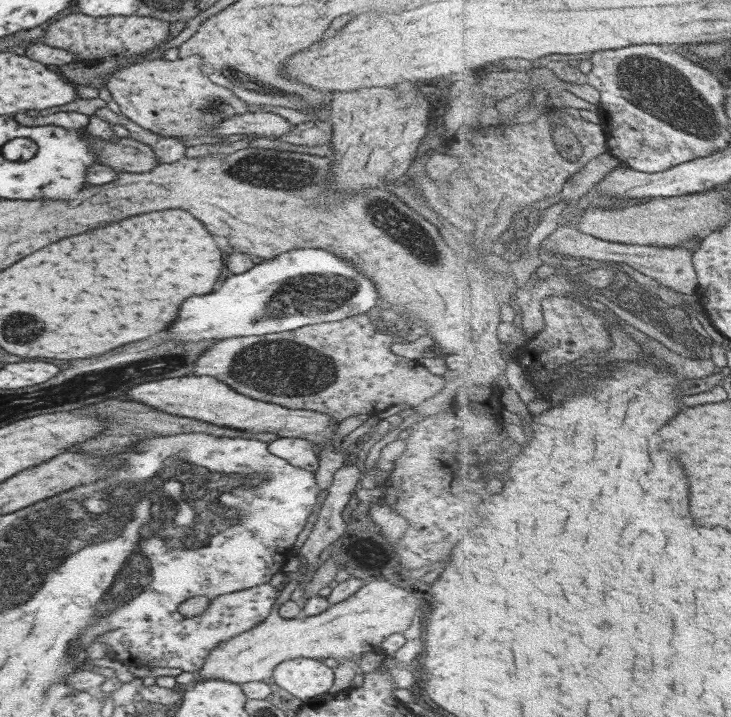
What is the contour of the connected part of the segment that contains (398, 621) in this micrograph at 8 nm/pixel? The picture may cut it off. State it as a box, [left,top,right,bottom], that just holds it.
[190,579,422,693]

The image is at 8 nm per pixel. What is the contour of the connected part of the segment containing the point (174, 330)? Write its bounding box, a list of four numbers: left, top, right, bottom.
[167,250,377,341]

